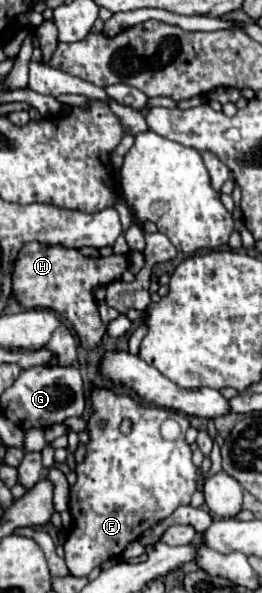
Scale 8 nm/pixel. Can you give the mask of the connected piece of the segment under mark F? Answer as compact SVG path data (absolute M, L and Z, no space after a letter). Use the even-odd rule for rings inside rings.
M91 386L89 400L91 400L91 416L87 422L87 432L89 432L87 454L83 462L75 466L77 482L69 490L69 512L73 524L65 540L65 562L73 576L87 576L95 566L101 566L101 562L115 560L117 556L121 556L131 542L143 536L143 532L155 528L165 518L169 518L177 506L189 504L197 488L197 466L193 464L191 448L185 442L189 420L183 414L157 406L141 406L127 394L115 394L113 390L99 386ZM171 416L181 424L181 436L173 442L161 438L159 434L161 422ZM123 418L129 418L133 422L133 430L127 436L119 432L119 424L121 424L119 420ZM101 420L107 420L103 430L101 430Z

